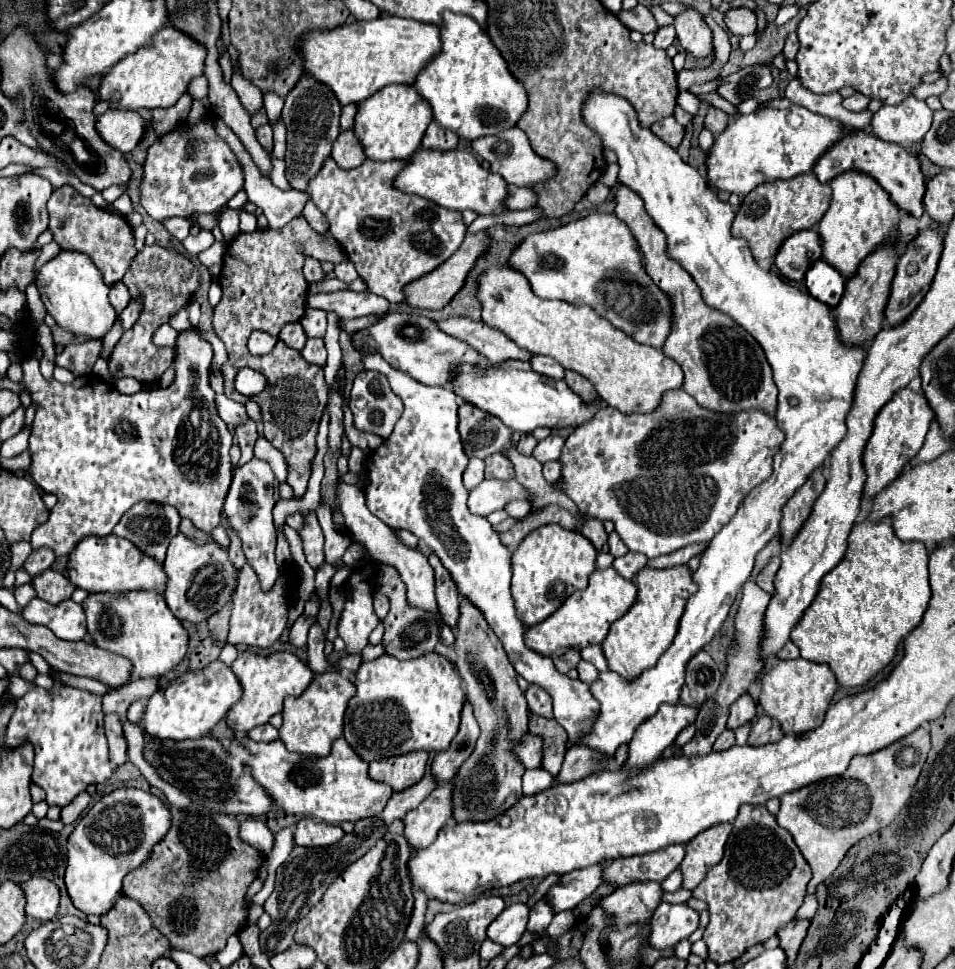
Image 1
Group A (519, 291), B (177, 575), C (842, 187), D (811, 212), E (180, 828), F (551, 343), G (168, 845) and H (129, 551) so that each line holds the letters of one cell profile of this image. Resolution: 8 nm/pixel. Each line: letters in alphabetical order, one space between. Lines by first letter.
A F
B
C
D
E G
H

